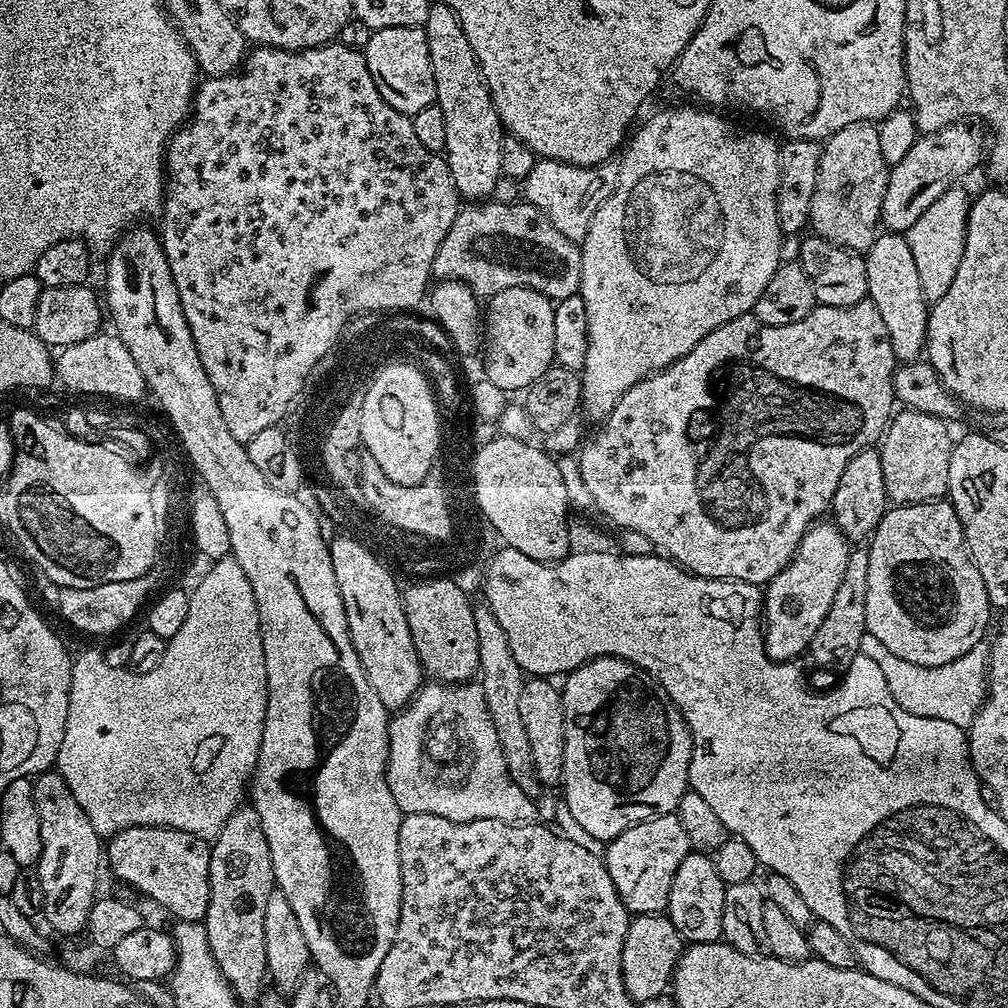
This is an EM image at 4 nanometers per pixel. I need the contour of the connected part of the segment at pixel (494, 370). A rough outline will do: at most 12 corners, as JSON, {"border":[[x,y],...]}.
{"border":[[487,297],[482,361],[507,394],[553,367],[554,304]]}

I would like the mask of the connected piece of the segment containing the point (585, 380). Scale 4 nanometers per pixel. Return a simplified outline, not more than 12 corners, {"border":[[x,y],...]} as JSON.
{"border":[[704,106],[627,141],[580,244],[580,408],[755,309],[780,149]]}

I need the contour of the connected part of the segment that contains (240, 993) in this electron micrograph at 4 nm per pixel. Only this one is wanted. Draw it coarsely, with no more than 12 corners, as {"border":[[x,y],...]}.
{"border":[[251,806],[210,844],[202,921],[241,1005],[268,976],[276,875]]}

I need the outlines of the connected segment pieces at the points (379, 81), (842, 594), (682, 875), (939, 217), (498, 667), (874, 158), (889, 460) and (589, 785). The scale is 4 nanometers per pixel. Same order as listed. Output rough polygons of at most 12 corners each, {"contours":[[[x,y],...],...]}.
{"contours":[[[423,27],[377,28],[370,78],[409,118],[436,103]],[[868,550],[848,553],[846,574],[818,626],[810,656],[846,666],[867,632]],[[689,851],[666,914],[688,944],[724,935],[725,885],[711,855]],[[951,188],[907,230],[924,296],[950,290],[970,196]],[[473,607],[478,683],[508,773],[539,797],[530,738],[518,714],[526,674],[506,630]],[[879,127],[823,141],[808,223],[867,254],[889,165]],[[893,415],[878,451],[893,505],[948,495],[954,436]],[[637,664],[563,677],[564,804],[607,842],[671,816],[692,735]]]}

